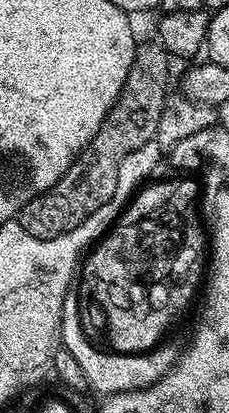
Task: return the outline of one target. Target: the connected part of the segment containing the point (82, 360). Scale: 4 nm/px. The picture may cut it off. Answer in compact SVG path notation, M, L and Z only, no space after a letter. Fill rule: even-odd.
M71 291L67 294L63 303L63 315L61 316L62 346L69 351L72 359L75 361L80 373L83 375L82 380L87 385L96 388L103 397L114 393L133 393L137 389L148 389L160 377L171 372L177 363L179 349L176 349L173 345L168 345L168 343L150 349L147 353L115 353L103 347L101 349L89 339L83 324L85 324L85 321L81 316L81 304L78 294Z

